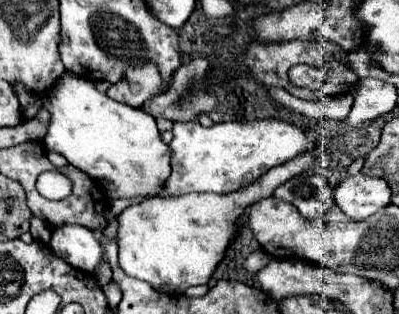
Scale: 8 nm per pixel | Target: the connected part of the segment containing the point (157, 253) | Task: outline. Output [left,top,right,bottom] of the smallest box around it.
[117,151,331,293]

